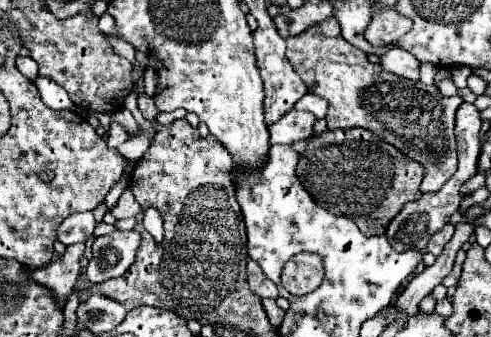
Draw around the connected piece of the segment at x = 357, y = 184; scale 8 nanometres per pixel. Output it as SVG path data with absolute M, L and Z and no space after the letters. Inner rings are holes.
M349 128L349 130L325 130L323 134L313 136L307 150L299 158L297 176L301 178L305 190L321 208L329 208L335 214L349 216L365 236L381 236L385 234L387 224L399 214L405 202L421 198L419 184L425 176L425 168L419 162L409 160L409 156L401 154L389 142L379 140L373 132L367 132L363 128Z

